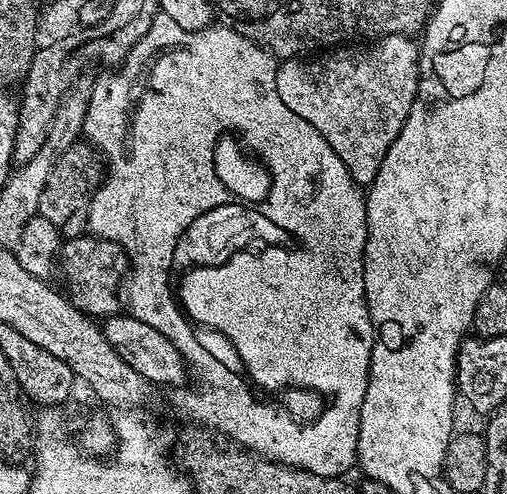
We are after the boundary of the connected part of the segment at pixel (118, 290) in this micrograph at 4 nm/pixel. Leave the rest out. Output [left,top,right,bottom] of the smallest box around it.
[59,236,130,320]

